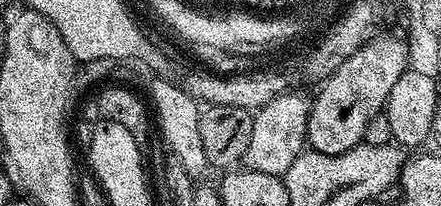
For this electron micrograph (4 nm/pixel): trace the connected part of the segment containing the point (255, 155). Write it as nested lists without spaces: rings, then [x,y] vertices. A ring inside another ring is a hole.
[[[290,89],[252,112],[251,141],[243,160],[244,170],[284,177],[287,169],[291,169],[302,151],[306,150],[310,106],[308,98],[304,99],[296,89]]]

